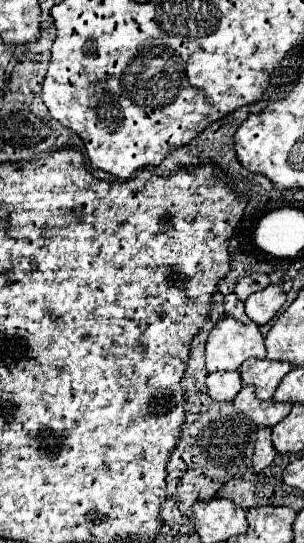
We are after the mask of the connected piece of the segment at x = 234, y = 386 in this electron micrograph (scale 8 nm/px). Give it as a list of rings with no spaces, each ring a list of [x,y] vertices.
[[[212,372],[206,378],[206,390],[216,402],[230,402],[242,388],[238,372]]]

